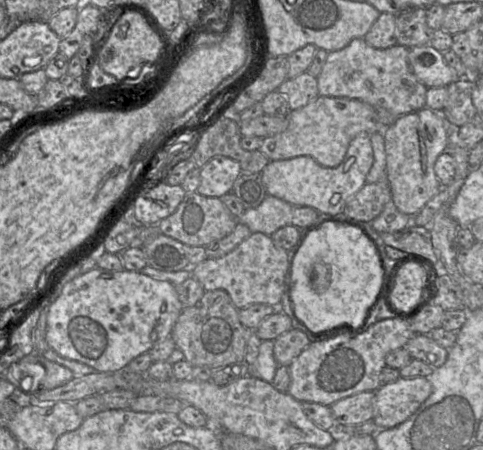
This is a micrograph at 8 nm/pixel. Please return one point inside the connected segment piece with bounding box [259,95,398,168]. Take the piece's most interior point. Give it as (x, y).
(323, 129)

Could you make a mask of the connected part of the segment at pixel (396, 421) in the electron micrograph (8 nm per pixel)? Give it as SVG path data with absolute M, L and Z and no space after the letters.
M399 377L394 382L382 383L374 392L372 420L381 429L396 427L411 417L431 392L427 377Z

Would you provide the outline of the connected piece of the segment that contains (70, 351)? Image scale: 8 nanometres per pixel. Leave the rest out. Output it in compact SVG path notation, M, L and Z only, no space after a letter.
M95 267L70 280L51 304L47 316L46 341L63 358L92 367L97 372L116 372L154 345L171 336L183 307L175 286L140 271L110 271Z

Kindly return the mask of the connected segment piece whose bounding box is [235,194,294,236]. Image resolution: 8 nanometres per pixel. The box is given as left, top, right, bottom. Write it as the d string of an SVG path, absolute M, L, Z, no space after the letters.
M267 194L257 207L246 209L240 216L235 217L237 222L246 225L252 233L260 232L270 236L279 228L291 224L293 207L290 203Z

